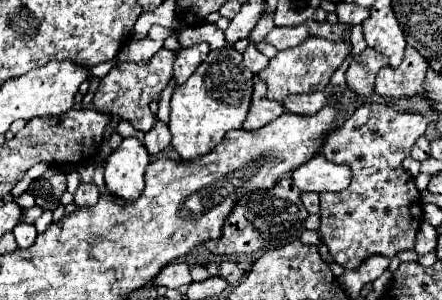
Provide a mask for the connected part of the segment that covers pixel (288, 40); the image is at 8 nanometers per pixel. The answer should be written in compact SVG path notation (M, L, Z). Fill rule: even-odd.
M299 25L299 27L293 27L293 29L273 27L273 29L265 35L265 41L271 43L271 45L275 45L275 47L281 51L281 49L289 49L289 47L299 45L307 35L309 35L309 29L307 29L305 25Z

